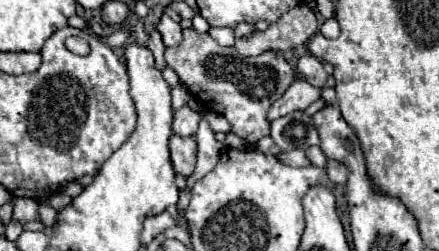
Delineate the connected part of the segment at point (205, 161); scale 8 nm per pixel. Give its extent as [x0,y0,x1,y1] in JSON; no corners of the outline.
[185,112,224,189]

